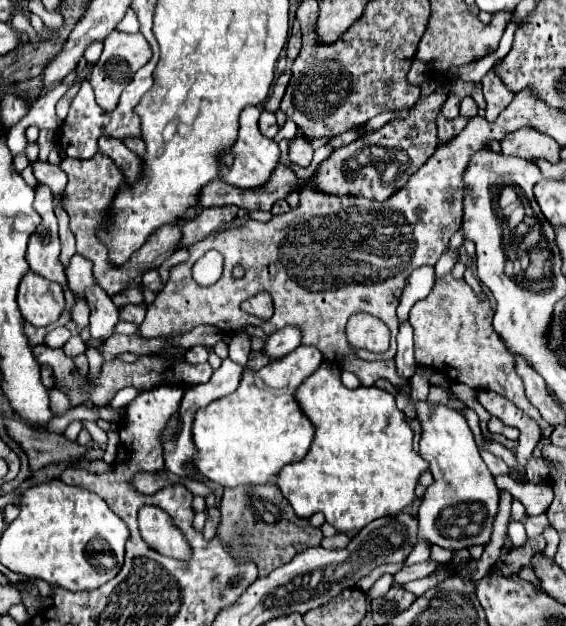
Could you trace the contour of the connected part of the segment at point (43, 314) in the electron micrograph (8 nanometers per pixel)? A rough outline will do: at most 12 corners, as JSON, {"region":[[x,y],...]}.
{"region":[[28,270],[18,288],[26,322],[48,326],[64,310],[62,286]]}

